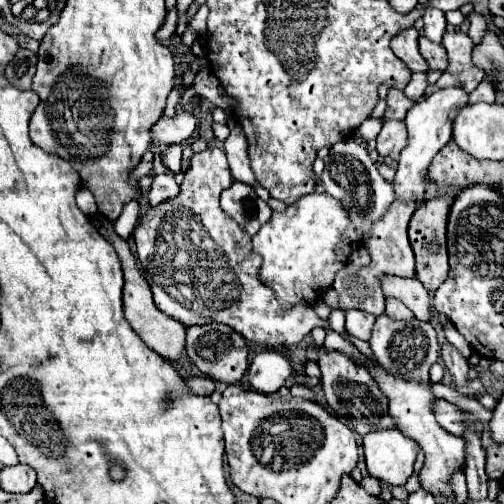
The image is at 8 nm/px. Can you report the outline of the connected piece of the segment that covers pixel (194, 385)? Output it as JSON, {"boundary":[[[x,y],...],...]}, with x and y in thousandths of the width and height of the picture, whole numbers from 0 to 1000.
{"boundary":[[[405,746],[369,750],[369,762],[373,762],[373,770],[381,770],[381,778],[389,778],[389,786],[413,786],[425,778],[425,758]]]}

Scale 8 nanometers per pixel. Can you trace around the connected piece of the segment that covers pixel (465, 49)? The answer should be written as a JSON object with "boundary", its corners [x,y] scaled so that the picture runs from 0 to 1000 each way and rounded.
{"boundary":[[[901,60],[881,67],[877,91],[889,99],[889,135],[881,139],[865,171],[869,175],[913,171],[925,183],[937,183],[960,159],[956,135],[940,135],[937,127],[940,83],[933,79],[929,67]]]}

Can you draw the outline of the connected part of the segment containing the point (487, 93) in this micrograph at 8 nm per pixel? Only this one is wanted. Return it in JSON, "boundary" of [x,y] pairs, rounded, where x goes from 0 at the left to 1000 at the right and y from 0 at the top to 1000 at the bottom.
{"boundary":[[[960,159],[937,187],[933,187],[933,206],[940,202],[968,202],[980,206],[980,167]]]}

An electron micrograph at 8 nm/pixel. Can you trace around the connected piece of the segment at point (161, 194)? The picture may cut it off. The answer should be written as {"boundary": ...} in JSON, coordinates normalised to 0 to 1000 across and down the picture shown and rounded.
{"boundary":[[[313,345],[306,357],[302,357],[302,377],[294,385],[298,393],[298,409],[313,409],[317,401],[325,397],[337,397],[341,389],[349,389],[357,377],[353,377],[353,365],[345,361],[341,345]]]}

